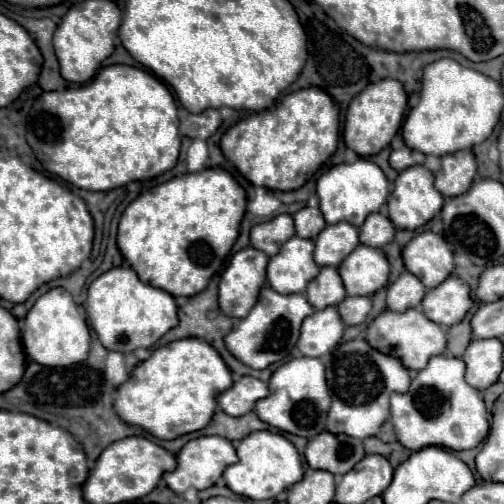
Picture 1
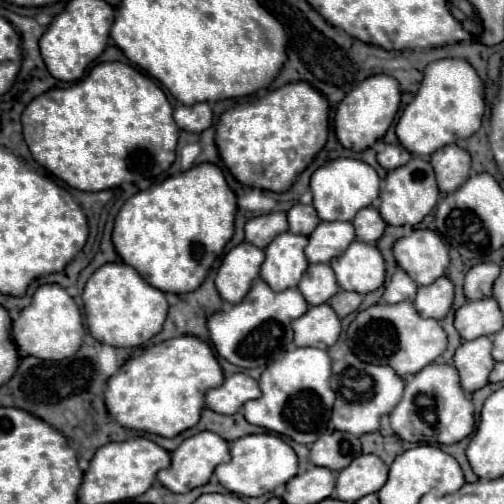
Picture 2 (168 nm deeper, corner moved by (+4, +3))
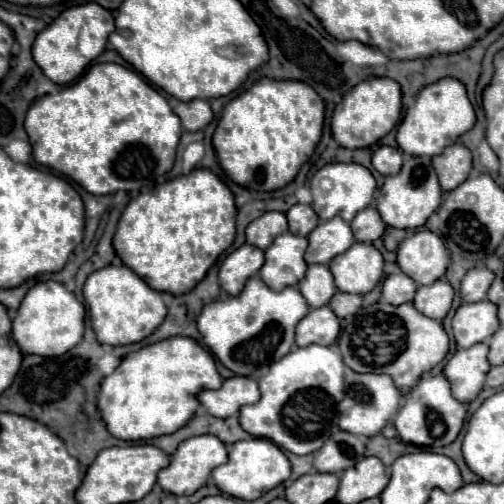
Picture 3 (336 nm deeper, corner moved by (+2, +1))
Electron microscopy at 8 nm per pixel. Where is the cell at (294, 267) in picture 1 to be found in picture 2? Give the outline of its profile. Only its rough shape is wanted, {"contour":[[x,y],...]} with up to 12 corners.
{"contour":[[278,234],[260,276],[276,292],[298,286],[310,266],[308,238]]}

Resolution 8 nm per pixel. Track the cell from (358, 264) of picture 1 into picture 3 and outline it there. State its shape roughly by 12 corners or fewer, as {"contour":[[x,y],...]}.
{"contour":[[354,244],[328,264],[336,288],[368,294],[384,272],[372,244]]}

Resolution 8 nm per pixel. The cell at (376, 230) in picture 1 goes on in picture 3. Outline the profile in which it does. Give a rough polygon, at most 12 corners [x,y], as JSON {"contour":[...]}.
{"contour":[[374,206],[364,208],[352,220],[358,242],[374,242],[386,224]]}

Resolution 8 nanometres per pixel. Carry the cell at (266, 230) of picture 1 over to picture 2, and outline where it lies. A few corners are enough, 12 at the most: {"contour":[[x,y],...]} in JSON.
{"contour":[[284,212],[256,216],[246,222],[246,240],[266,248],[288,230]]}

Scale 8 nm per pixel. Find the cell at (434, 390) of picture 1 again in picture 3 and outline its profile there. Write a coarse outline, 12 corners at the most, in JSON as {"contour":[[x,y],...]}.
{"contour":[[424,376],[394,418],[402,442],[442,448],[466,404],[444,376]]}

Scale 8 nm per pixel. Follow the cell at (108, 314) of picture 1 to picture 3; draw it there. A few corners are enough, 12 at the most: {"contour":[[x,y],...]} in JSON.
{"contour":[[126,266],[92,272],[84,300],[102,344],[134,344],[166,318]]}

